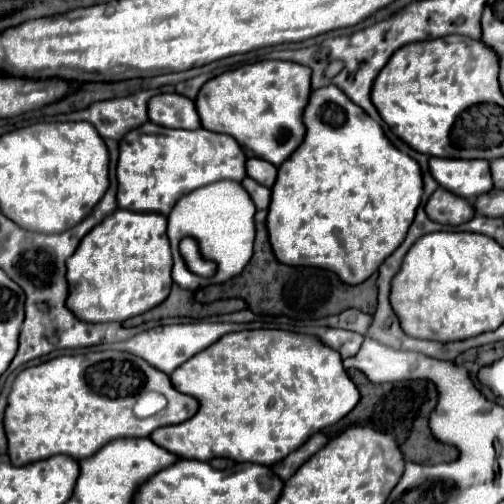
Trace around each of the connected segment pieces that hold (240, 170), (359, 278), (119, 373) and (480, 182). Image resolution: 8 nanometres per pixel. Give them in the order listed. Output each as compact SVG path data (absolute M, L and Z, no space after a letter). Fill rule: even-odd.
M146 122L144 126L138 126L136 130L130 130L120 140L120 158L118 158L118 206L124 210L134 212L160 212L164 216L170 214L172 206L186 194L218 182L218 180L242 180L246 176L244 170L246 156L238 142L228 134L210 132L204 128L198 130L172 130L164 128L152 122Z
M324 86L310 94L304 110L306 138L278 168L268 210L268 236L276 258L288 266L332 270L346 284L362 284L400 246L422 202L422 172L414 158L398 150L338 86Z
M102 350L102 352L88 352L88 354L76 354L76 356L58 356L44 364L22 370L14 380L12 392L8 396L6 414L4 414L8 456L10 456L10 462L16 466L44 460L54 454L68 454L74 460L82 460L92 456L96 450L100 450L106 442L114 438L142 438L142 436L150 436L158 426L180 424L192 418L198 412L198 408L200 404L196 398L174 390L174 386L170 384L170 378L164 372L148 366L148 362L144 362L142 358L136 358L134 354ZM150 390L164 394L168 400L168 406L164 408L164 412L158 414L158 420L154 420L154 416L148 420L140 420L134 416L132 408L140 392L150 392Z
M430 158L430 172L434 180L456 196L472 200L494 188L490 162L484 160L454 160Z

